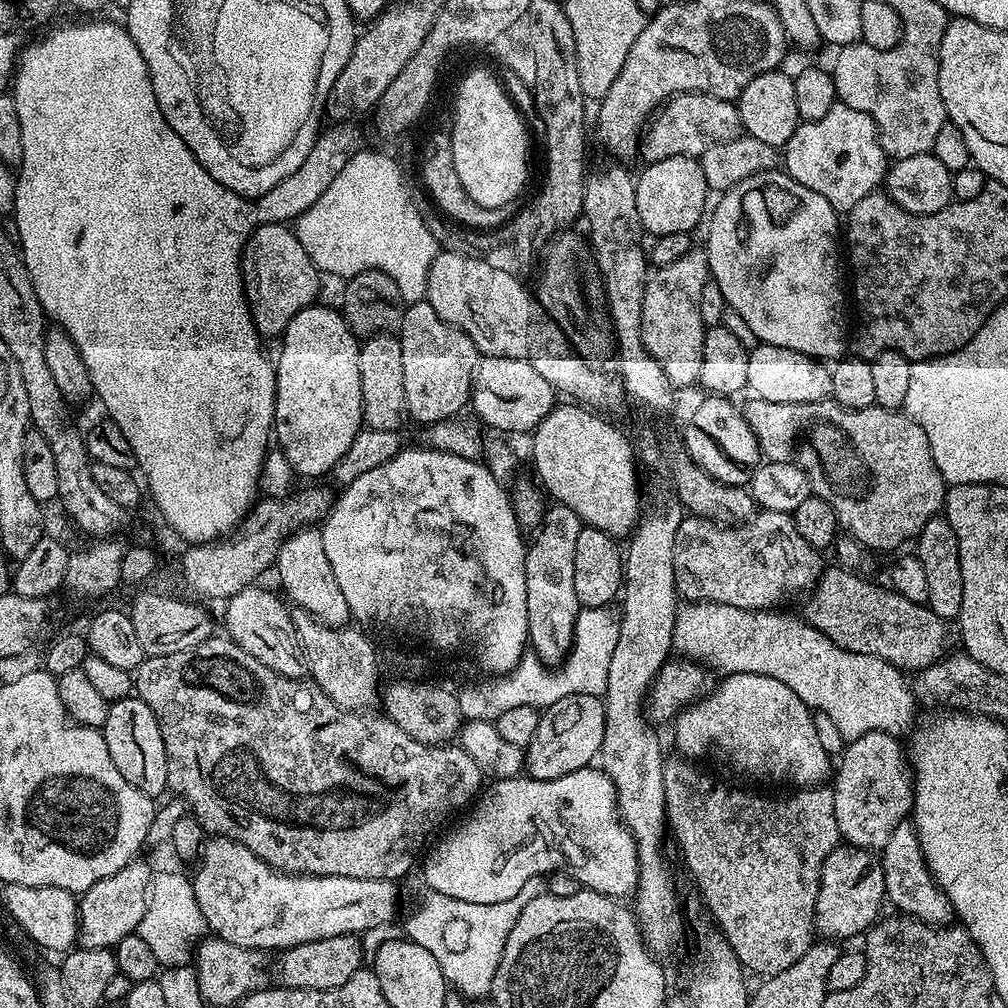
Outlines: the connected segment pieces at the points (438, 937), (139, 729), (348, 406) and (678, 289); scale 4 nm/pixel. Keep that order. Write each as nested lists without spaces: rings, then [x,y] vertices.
[[[543,875],[530,878],[526,886],[514,894],[514,898],[493,904],[452,900],[446,894],[429,891],[420,908],[409,914],[404,924],[408,931],[405,933],[407,939],[418,946],[426,946],[426,950],[434,954],[445,981],[461,996],[473,1001],[482,1000],[491,993],[494,974],[498,974],[498,962],[502,962],[502,950],[506,950],[506,938],[510,938],[510,930],[514,930],[518,914],[522,914],[526,905],[534,902],[534,898],[545,895],[545,892],[546,880]]]
[[[135,694],[125,700],[113,700],[108,705],[102,731],[106,750],[110,750],[110,758],[114,758],[118,774],[122,774],[130,786],[142,790],[142,794],[153,798],[163,797],[163,792],[168,788],[168,759],[154,710],[150,710],[150,706],[146,706],[146,702],[142,702]]]
[[[317,302],[310,308],[304,308],[298,314],[294,314],[294,318],[290,322],[290,326],[286,329],[280,344],[280,357],[275,357],[274,367],[276,370],[276,418],[274,421],[274,440],[278,443],[279,451],[283,452],[284,457],[290,462],[293,473],[297,477],[300,476],[320,476],[323,472],[331,473],[335,469],[336,464],[342,458],[342,454],[346,454],[346,450],[350,450],[350,442],[354,442],[354,438],[362,430],[364,424],[364,411],[362,410],[362,382],[358,374],[358,354],[360,353],[361,341],[350,330],[350,326],[344,320],[343,315],[339,311],[336,312],[332,308],[323,308],[323,303]]]
[[[694,246],[678,262],[655,269],[649,275],[642,298],[642,342],[662,366],[673,389],[688,388],[700,379],[705,326],[702,322],[702,286],[710,279],[708,254]]]

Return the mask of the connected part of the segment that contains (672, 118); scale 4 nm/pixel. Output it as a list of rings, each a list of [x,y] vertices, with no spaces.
[[[679,92],[649,119],[642,133],[638,152],[641,157],[645,156],[645,161],[648,164],[658,162],[667,156],[694,156],[698,158],[710,146],[714,146],[718,142],[730,142],[742,135],[743,132],[740,110],[733,101],[723,100],[710,92]]]

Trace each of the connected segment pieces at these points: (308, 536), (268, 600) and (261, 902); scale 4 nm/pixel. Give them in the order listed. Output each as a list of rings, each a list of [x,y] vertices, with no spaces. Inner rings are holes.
[[[305,526],[282,541],[274,553],[274,572],[280,575],[280,584],[288,591],[287,599],[297,609],[309,612],[314,619],[331,628],[345,627],[352,620],[352,611],[346,602],[346,594],[330,570],[330,558],[326,558],[324,534],[319,527]]]
[[[260,587],[243,588],[227,600],[223,605],[225,628],[223,631],[228,639],[242,650],[246,650],[246,654],[258,658],[262,666],[270,666],[270,670],[283,676],[303,677],[306,672],[306,661],[300,640],[296,637],[296,627],[292,621],[289,605],[283,599],[280,601],[274,593]]]
[[[229,836],[205,839],[195,861],[196,873],[191,873],[194,896],[202,910],[207,927],[219,940],[243,948],[283,950],[318,938],[334,938],[368,932],[380,928],[396,916],[396,887],[391,880],[367,880],[345,876],[301,876],[271,868],[258,854],[246,850]]]

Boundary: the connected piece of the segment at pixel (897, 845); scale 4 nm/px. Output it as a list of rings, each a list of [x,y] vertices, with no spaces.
[[[905,822],[894,829],[894,834],[890,834],[890,842],[886,842],[882,849],[880,865],[884,871],[884,895],[887,903],[896,907],[893,909],[897,913],[912,916],[915,920],[926,922],[932,928],[942,928],[953,923],[952,903],[936,885],[936,879],[926,866],[914,825]]]

